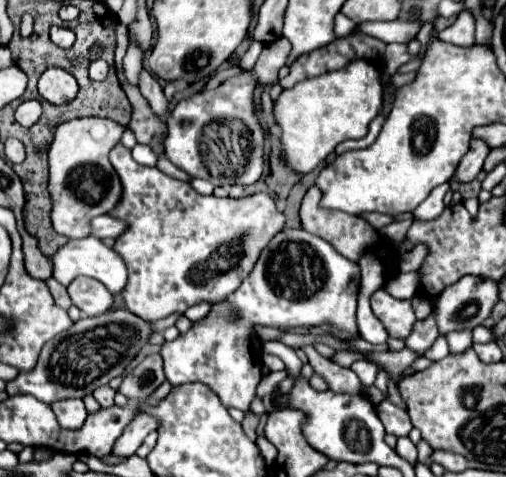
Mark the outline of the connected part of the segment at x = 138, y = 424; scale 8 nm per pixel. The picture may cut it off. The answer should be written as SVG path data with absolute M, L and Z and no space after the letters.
M139 415L137 419L133 419L133 421L125 427L125 431L121 433L121 437L119 437L117 443L113 445L111 455L123 457L123 459L131 457L131 455L139 449L139 445L141 445L143 439L147 437L147 433L151 433L151 431L155 431L155 429L157 429L157 421L155 421L153 417L149 417L149 415Z

